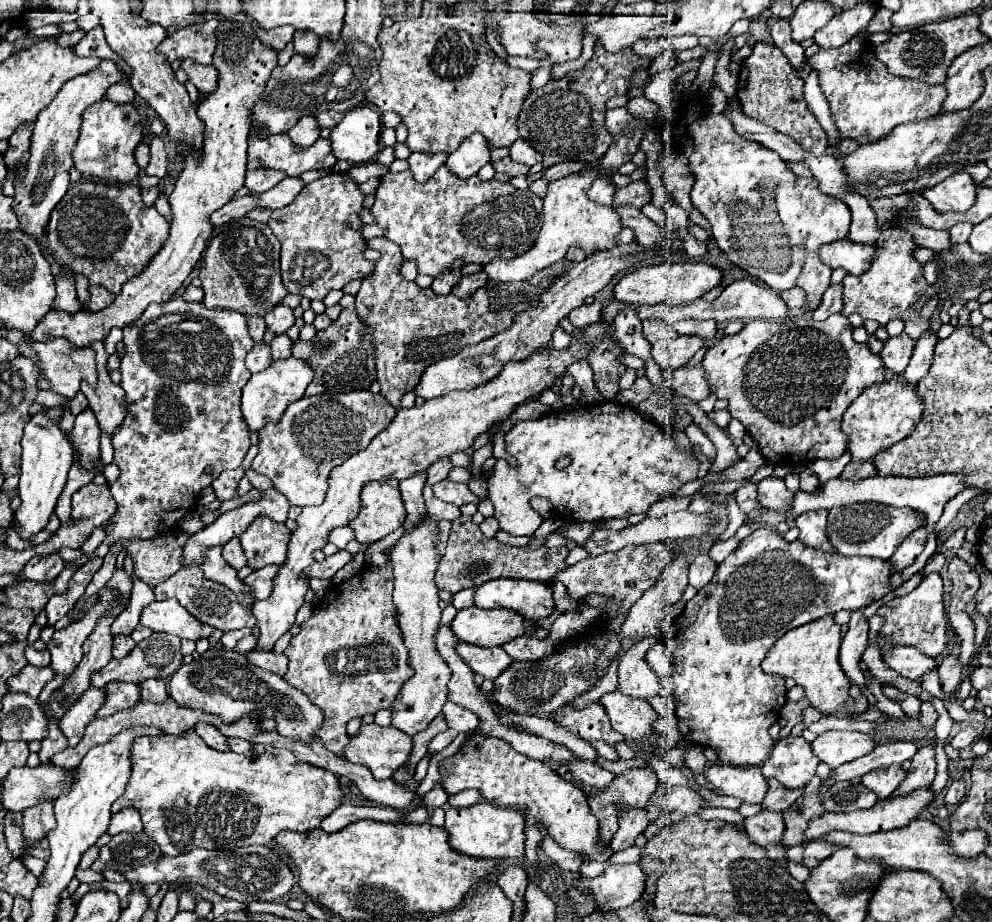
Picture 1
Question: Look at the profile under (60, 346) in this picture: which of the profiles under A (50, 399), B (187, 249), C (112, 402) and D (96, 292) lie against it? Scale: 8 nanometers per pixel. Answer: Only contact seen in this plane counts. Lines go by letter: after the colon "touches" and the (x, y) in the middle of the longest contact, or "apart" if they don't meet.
A: touches (59, 393)
B: touches (60, 337)
C: touches (94, 369)
D: apart

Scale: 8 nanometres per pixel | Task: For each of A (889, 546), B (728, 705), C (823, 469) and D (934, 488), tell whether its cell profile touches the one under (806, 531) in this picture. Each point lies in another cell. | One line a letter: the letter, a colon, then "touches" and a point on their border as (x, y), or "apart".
A: touches (826, 532)
B: touches (814, 548)
C: apart
D: touches (812, 510)

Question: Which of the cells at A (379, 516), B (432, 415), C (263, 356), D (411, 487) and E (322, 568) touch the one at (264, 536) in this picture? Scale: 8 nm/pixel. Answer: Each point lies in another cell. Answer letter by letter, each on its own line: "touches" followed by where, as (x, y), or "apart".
A: apart
B: touches (286, 549)
C: apart
D: apart
E: apart

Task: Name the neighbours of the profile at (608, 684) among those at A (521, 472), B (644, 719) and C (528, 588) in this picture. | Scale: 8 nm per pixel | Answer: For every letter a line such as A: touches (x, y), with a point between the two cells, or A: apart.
A: apart
B: touches (607, 693)
C: apart

